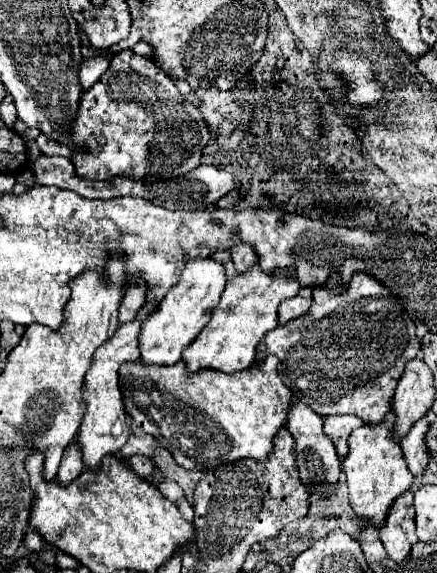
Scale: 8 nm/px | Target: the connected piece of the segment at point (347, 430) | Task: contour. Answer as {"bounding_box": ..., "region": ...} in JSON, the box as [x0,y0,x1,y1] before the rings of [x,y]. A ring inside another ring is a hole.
{"bounding_box":[323,415,365,457],"region":[[[333,415],[333,417],[323,417],[323,431],[329,435],[329,439],[335,443],[335,449],[339,457],[345,457],[349,453],[347,439],[353,429],[363,427],[365,423],[355,417],[355,415]]]}

